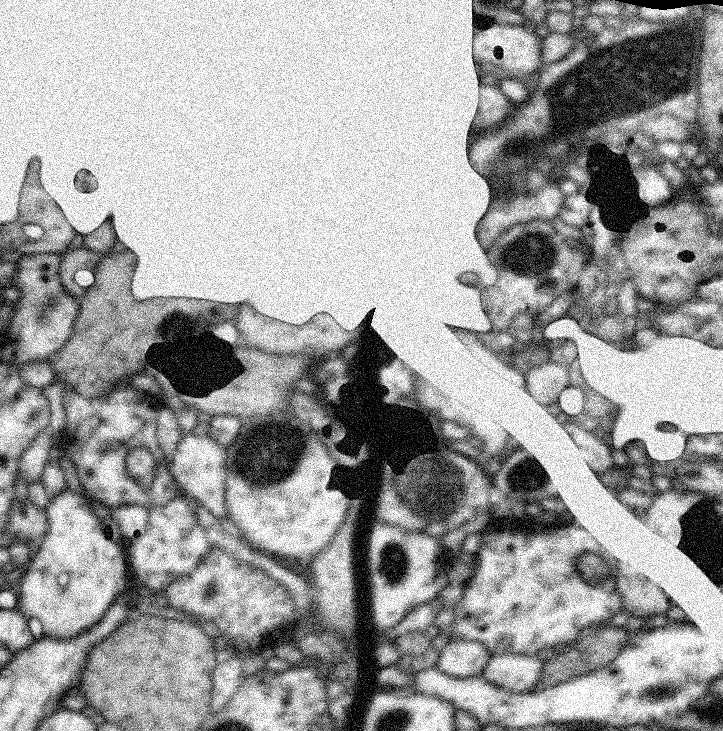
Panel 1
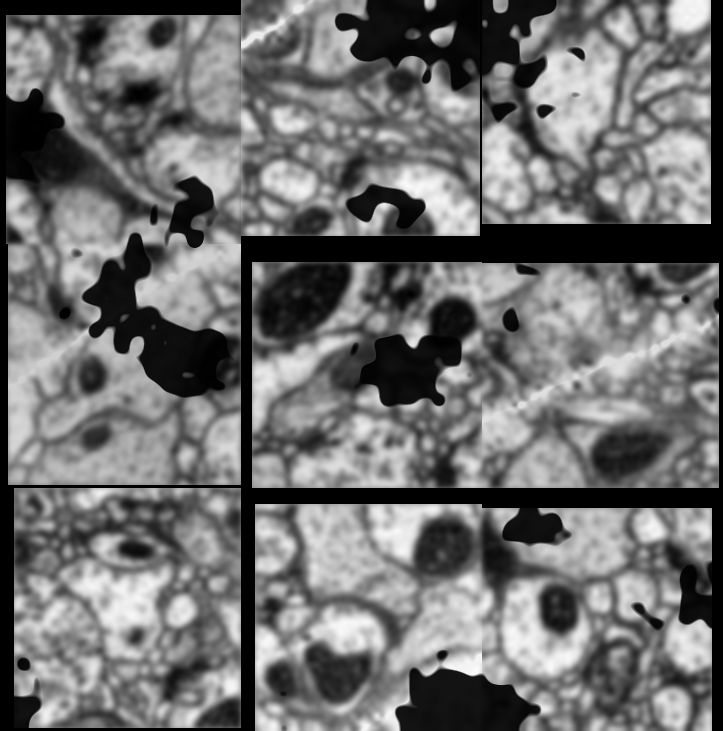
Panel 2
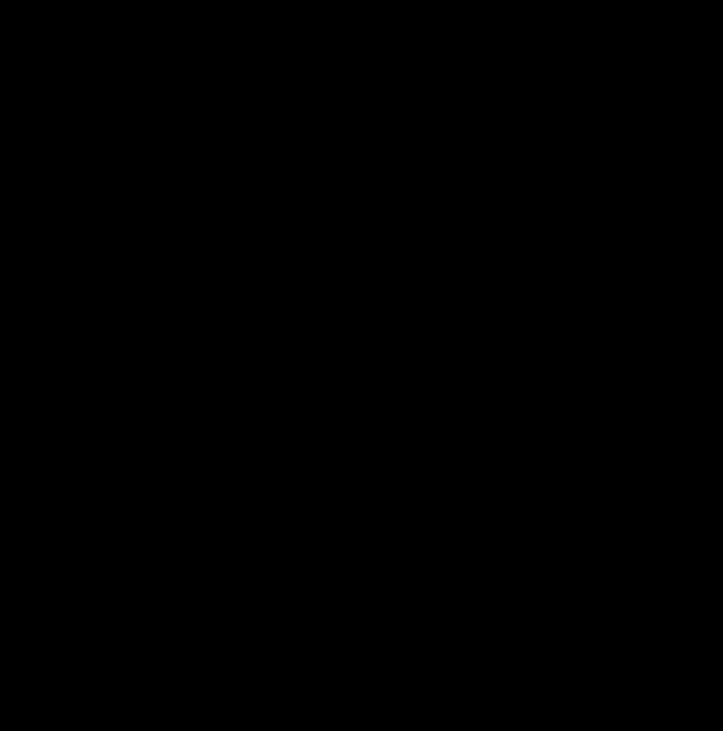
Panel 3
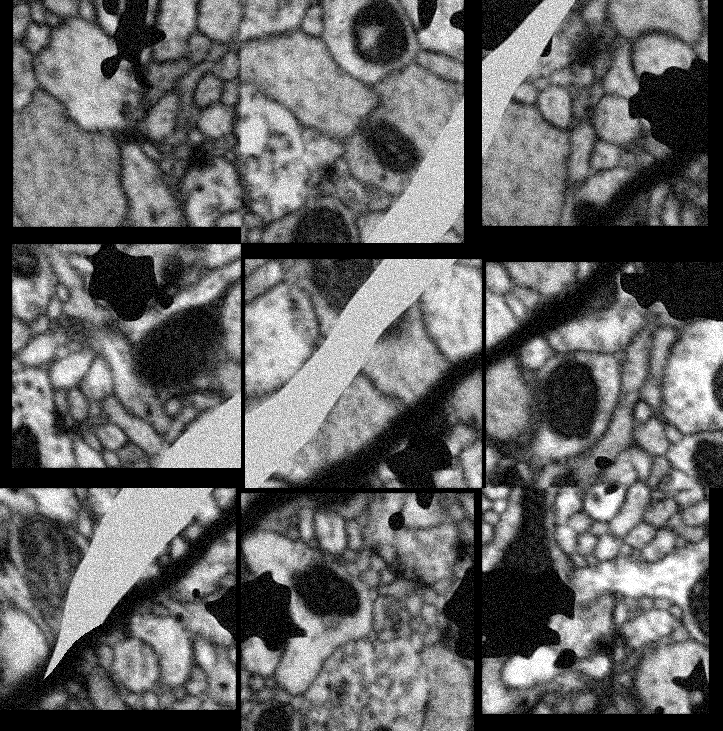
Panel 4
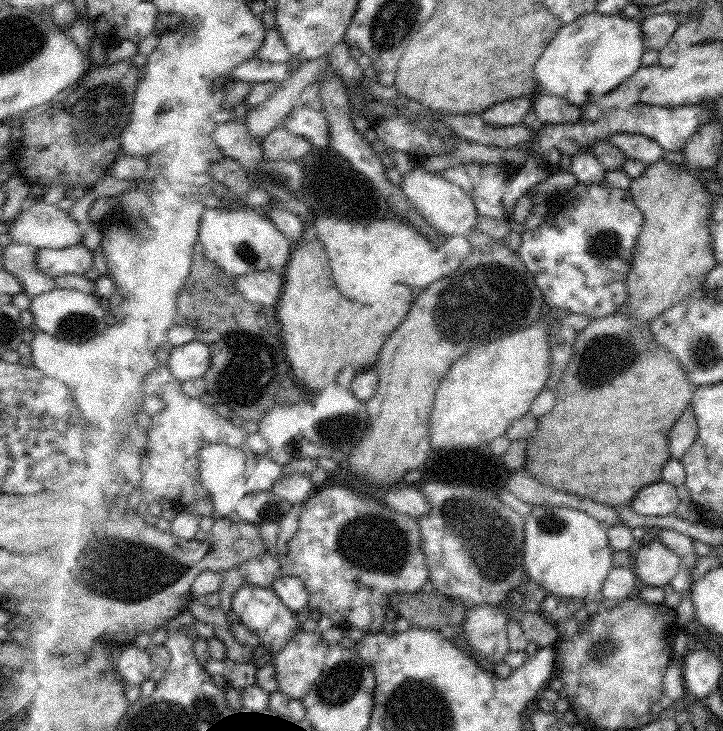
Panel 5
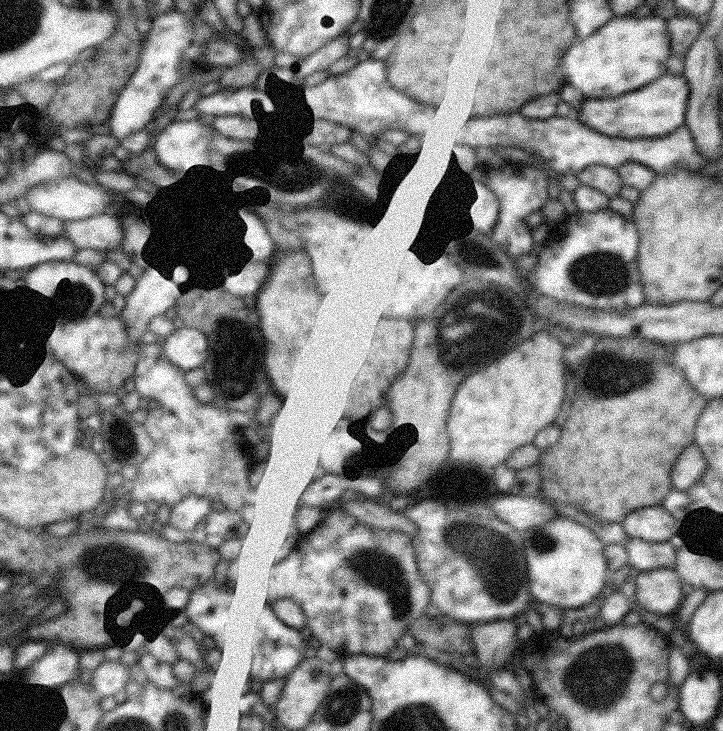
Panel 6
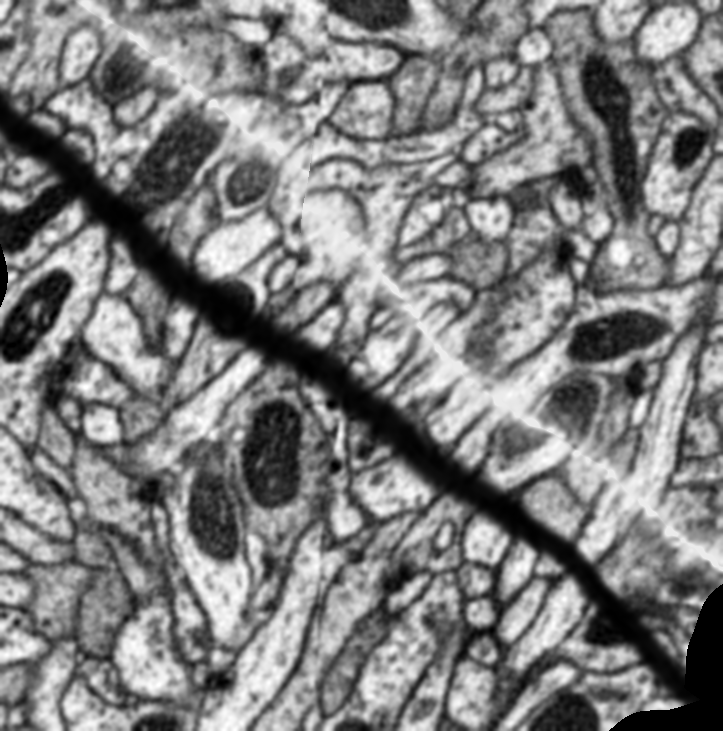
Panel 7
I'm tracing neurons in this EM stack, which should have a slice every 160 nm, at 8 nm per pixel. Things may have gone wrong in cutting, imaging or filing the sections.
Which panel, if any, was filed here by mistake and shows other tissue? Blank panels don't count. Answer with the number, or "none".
7

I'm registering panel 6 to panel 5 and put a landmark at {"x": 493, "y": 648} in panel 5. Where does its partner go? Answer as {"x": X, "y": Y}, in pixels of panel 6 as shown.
{"x": 491, "y": 674}

